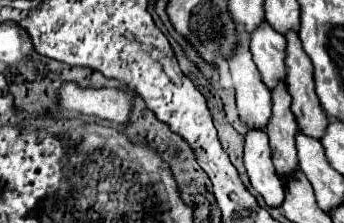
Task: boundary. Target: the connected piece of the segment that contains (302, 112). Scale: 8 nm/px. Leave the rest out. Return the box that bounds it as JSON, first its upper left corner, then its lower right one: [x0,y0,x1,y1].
[286,33,328,139]

